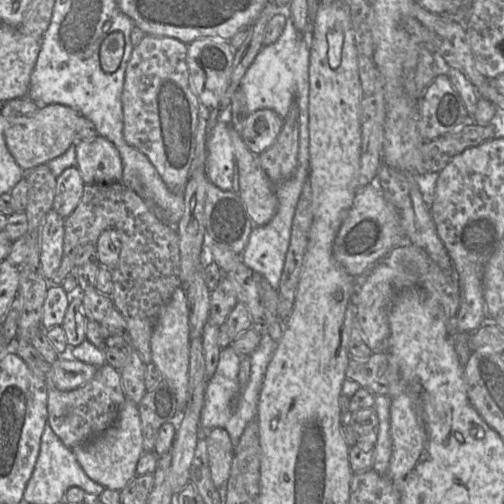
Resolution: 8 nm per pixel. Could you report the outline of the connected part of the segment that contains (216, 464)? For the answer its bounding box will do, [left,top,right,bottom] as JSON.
[206,428,234,489]

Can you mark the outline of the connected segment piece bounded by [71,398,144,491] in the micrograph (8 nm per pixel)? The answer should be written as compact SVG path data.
M127 398L116 421L110 427L94 439L71 450L90 479L105 488L122 490L136 476L137 462L144 452L137 404Z

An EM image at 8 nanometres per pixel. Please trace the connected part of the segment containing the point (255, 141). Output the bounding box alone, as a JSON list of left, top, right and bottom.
[240,109,284,155]

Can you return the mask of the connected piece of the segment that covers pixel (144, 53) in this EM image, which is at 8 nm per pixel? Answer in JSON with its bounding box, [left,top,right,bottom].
[121,35,201,195]

